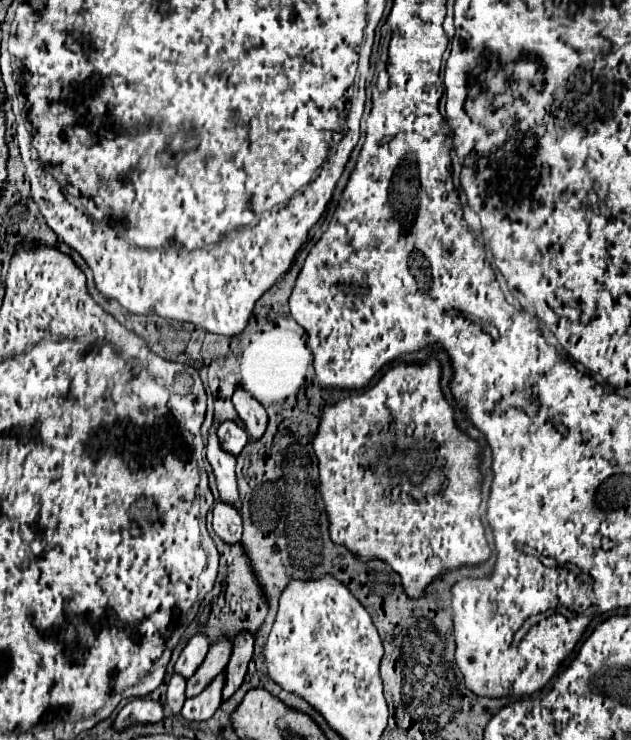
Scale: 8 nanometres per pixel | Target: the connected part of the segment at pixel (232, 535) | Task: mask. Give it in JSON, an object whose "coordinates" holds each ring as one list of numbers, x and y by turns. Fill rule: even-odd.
{"coordinates":[[218,502,214,506,212,528,214,528,216,536,226,544,238,544,242,538,242,518,238,516,238,512,232,506,228,506,224,502]]}

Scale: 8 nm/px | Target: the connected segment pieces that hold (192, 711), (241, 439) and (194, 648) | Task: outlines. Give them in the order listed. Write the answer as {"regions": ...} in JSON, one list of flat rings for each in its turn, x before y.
{"regions":[[[224,672,212,680,212,684,198,696,188,698,184,702,184,708,180,710,180,716,188,722,204,722,214,716,222,702,222,684,224,684]],[[222,422,220,428,218,428,218,440,220,440,220,446,222,450,226,450,228,454,240,454,242,448,246,446,248,442,248,434,244,428,236,426,234,422]],[[194,634,188,642,188,646,182,650,174,672,182,674,182,678,190,678,194,674,194,670,198,670,198,666,204,662,208,652,208,640,204,638,204,634]]]}

